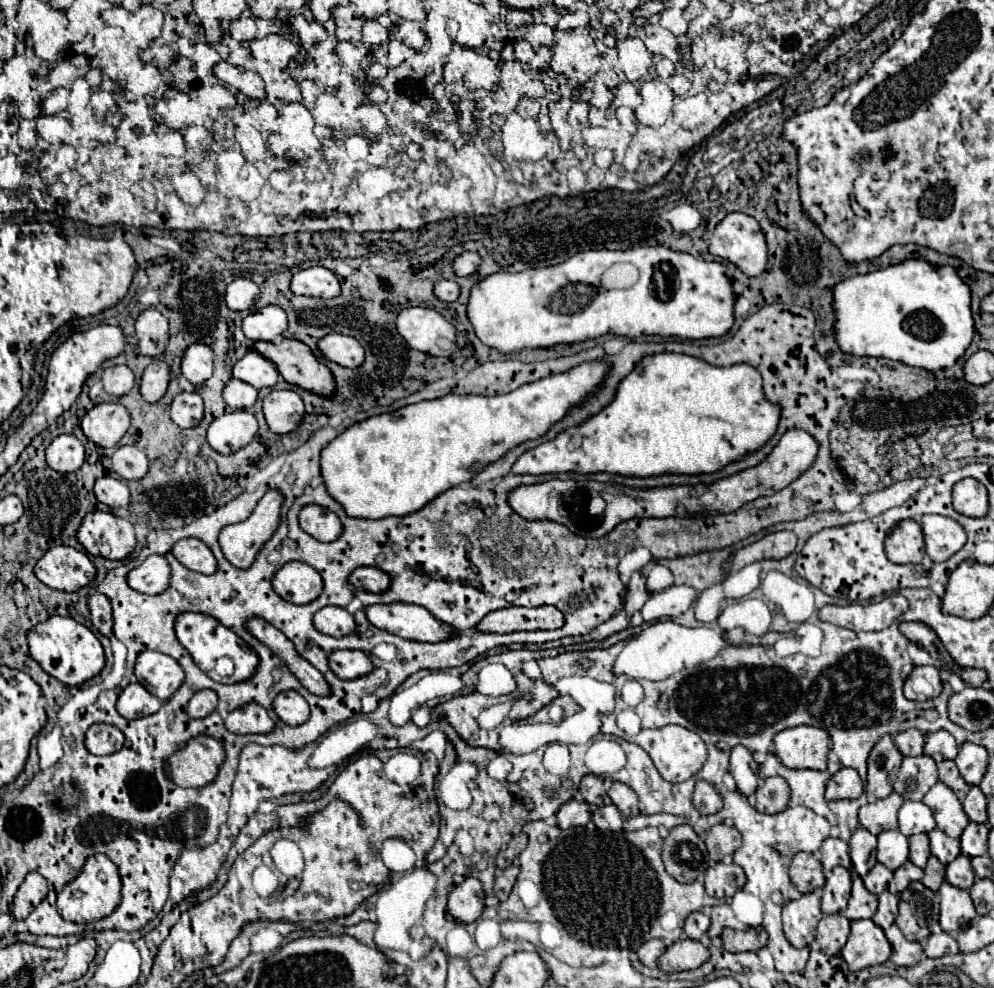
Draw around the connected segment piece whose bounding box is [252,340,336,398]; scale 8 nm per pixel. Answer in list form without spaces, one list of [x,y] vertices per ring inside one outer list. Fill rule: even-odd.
[[[282,340],[280,344],[256,342],[252,350],[272,360],[288,384],[308,390],[318,396],[332,396],[336,392],[336,380],[326,364],[322,364],[314,352],[300,340]]]

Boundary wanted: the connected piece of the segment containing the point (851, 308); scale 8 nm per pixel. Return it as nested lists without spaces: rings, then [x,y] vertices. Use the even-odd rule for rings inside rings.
[[[906,260],[884,270],[854,276],[834,288],[836,342],[846,354],[878,356],[898,360],[924,370],[944,370],[964,356],[974,338],[974,318],[970,308],[970,288],[952,266],[932,266],[924,260]]]

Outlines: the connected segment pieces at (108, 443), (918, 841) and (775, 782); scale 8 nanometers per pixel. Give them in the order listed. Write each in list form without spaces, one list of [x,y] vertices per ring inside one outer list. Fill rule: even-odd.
[[[98,404],[82,420],[82,430],[90,442],[102,448],[114,448],[130,428],[130,412],[118,404]]]
[[[914,834],[910,838],[910,860],[924,868],[926,860],[930,858],[930,844],[928,844],[928,836],[926,834]]]
[[[766,778],[760,788],[756,790],[756,810],[766,814],[782,812],[788,806],[790,800],[790,788],[784,778]]]

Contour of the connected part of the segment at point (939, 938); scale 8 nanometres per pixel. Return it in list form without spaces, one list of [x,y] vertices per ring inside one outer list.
[[[940,932],[940,934],[930,934],[924,946],[924,952],[928,958],[940,958],[946,954],[956,954],[958,952],[958,944],[956,938],[948,932]]]

